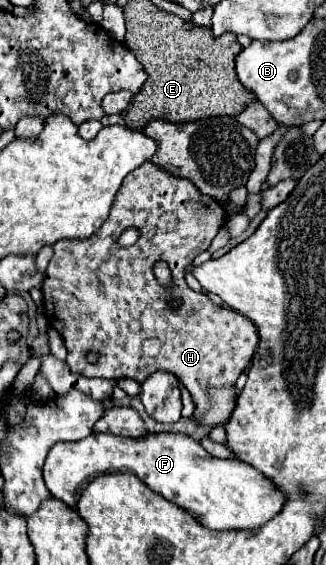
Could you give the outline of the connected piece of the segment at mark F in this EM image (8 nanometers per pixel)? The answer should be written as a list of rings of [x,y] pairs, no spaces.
[[[90,434],[78,442],[58,442],[46,456],[44,482],[50,494],[74,508],[82,488],[106,472],[130,472],[138,476],[152,492],[190,512],[210,530],[254,530],[260,528],[272,512],[280,512],[286,496],[254,466],[242,460],[220,460],[210,456],[200,442],[186,434],[148,434],[140,440]]]

